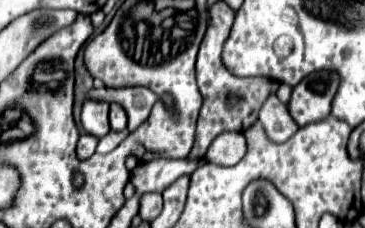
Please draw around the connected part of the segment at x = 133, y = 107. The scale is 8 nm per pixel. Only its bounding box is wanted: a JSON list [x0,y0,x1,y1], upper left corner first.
[89,86,157,130]

